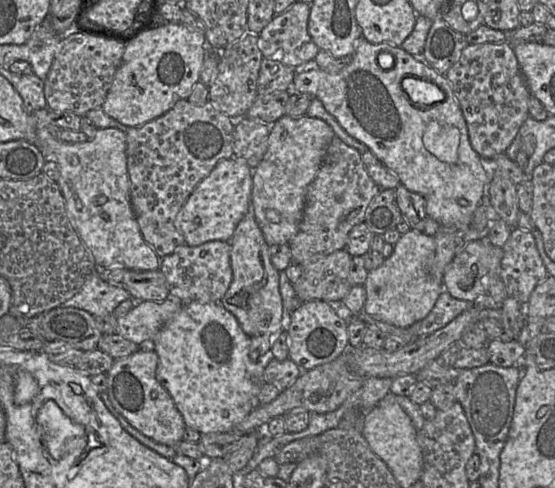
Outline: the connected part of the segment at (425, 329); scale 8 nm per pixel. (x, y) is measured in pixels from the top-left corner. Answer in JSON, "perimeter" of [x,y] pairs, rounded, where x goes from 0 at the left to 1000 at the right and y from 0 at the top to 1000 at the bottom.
{"perimeter":[[[798,592],[775,641],[733,676],[750,693],[773,686],[802,670],[852,621],[858,619],[822,613]]]}

